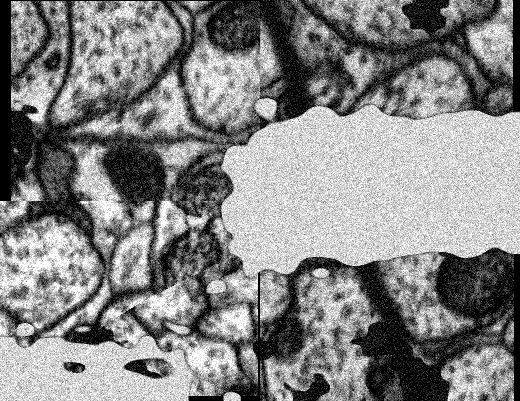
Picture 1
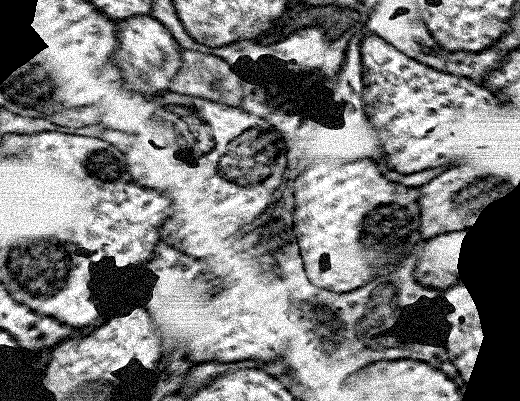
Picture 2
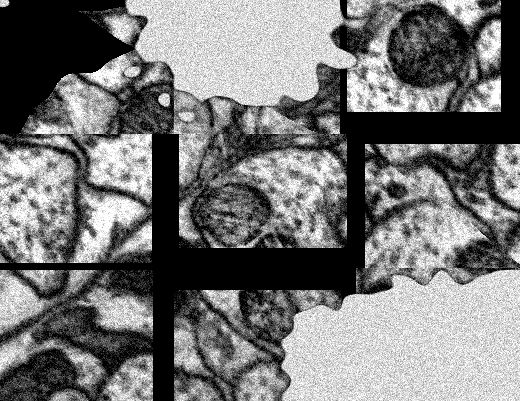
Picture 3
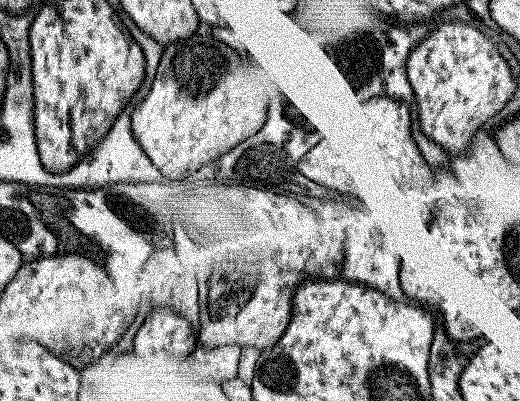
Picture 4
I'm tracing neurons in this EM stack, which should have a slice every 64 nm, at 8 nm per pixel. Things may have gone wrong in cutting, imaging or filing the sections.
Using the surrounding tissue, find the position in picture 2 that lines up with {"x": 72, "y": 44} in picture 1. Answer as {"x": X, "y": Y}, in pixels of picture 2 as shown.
{"x": 427, "y": 68}

